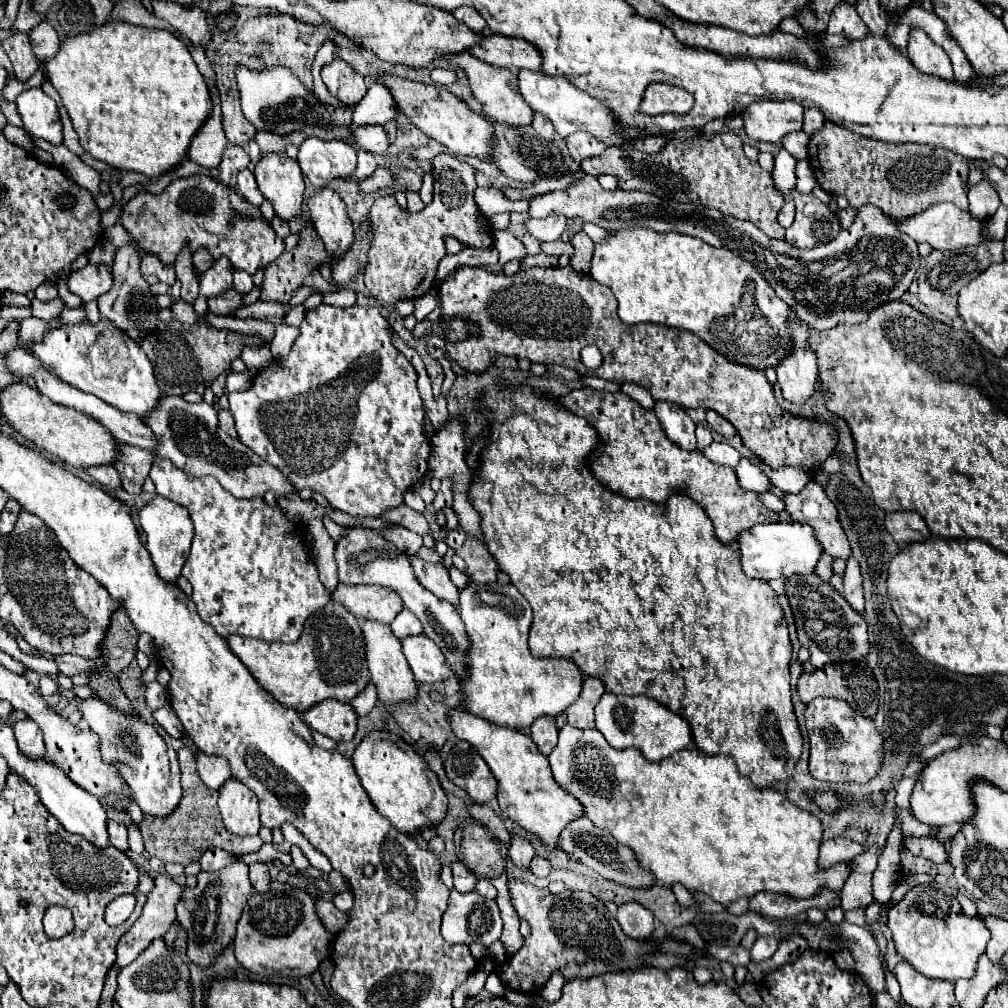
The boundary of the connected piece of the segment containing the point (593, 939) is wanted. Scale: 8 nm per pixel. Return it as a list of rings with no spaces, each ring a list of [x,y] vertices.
[[[508,879],[508,891],[516,913],[530,925],[530,937],[524,941],[522,949],[510,957],[506,967],[496,969],[506,989],[518,993],[540,993],[556,971],[560,971],[566,981],[576,977],[590,979],[602,973],[636,971],[646,967],[646,957],[660,953],[654,937],[644,941],[626,937],[618,921],[608,915],[606,905],[590,893],[564,891],[552,895],[548,889],[538,889],[518,879]]]

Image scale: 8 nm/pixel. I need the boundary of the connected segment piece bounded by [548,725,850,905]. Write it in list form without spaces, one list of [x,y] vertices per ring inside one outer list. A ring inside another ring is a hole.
[[[564,725],[560,729],[560,737],[558,737],[558,745],[552,749],[552,753],[548,755],[548,761],[550,761],[550,767],[552,767],[552,773],[558,781],[560,787],[564,787],[570,795],[574,795],[582,805],[584,805],[584,813],[592,819],[592,823],[596,827],[602,827],[606,829],[614,839],[618,839],[620,843],[632,847],[636,851],[636,857],[640,861],[640,865],[644,869],[650,869],[656,877],[656,881],[662,881],[666,885],[674,885],[674,883],[682,883],[686,889],[694,889],[694,891],[702,891],[706,893],[708,897],[716,899],[718,903],[730,903],[734,899],[740,899],[740,897],[754,897],[756,893],[760,891],[770,891],[770,893],[784,893],[784,895],[790,895],[790,897],[796,897],[796,899],[808,899],[808,897],[814,897],[818,891],[822,889],[830,889],[834,893],[840,893],[842,887],[844,887],[844,881],[848,879],[850,875],[850,865],[848,863],[838,863],[838,865],[832,865],[832,867],[826,867],[826,869],[820,869],[818,867],[818,849],[820,849],[820,843],[822,843],[822,827],[820,827],[820,819],[810,813],[810,811],[804,811],[800,809],[798,805],[794,805],[786,795],[782,795],[780,791],[772,789],[772,787],[766,787],[766,795],[762,789],[758,789],[748,777],[742,777],[736,769],[736,763],[732,757],[728,755],[706,755],[704,751],[700,749],[688,749],[688,751],[680,751],[680,753],[674,753],[672,757],[668,759],[662,759],[662,761],[656,761],[656,763],[650,763],[646,761],[640,751],[634,751],[634,749],[624,749],[624,751],[616,751],[614,747],[608,747],[608,741],[604,739],[604,735],[600,735],[600,731],[596,729],[576,729],[572,725]]]

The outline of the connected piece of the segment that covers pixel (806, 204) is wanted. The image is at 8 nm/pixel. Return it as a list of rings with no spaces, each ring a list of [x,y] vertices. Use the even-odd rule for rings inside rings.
[[[792,191],[796,205],[796,219],[786,229],[784,239],[798,249],[812,249],[818,243],[828,243],[840,233],[836,215],[816,199],[816,195],[802,195]]]

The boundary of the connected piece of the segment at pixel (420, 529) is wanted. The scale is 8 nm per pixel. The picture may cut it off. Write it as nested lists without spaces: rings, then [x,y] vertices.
[[[400,505],[396,509],[392,509],[392,515],[382,515],[386,521],[392,521],[392,523],[398,523],[418,535],[430,535],[430,527],[428,527],[428,521],[422,513],[410,509],[408,505]]]

